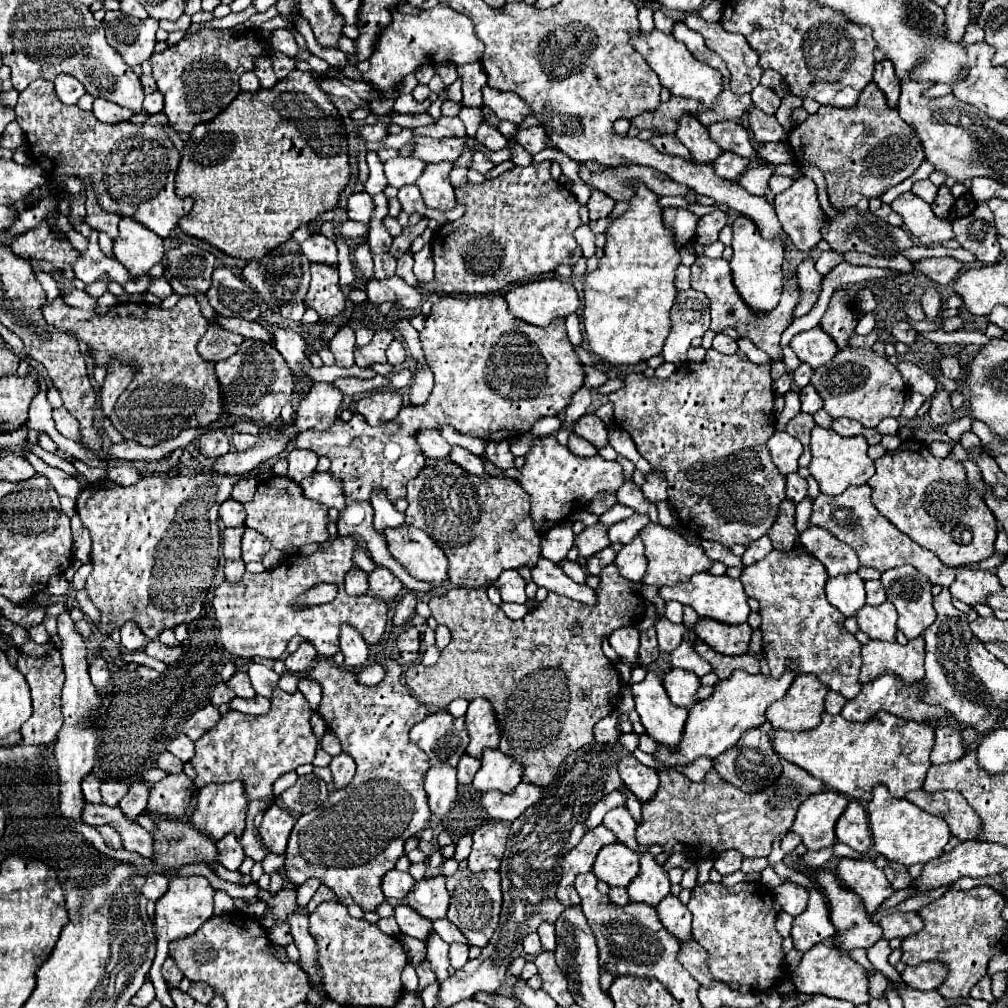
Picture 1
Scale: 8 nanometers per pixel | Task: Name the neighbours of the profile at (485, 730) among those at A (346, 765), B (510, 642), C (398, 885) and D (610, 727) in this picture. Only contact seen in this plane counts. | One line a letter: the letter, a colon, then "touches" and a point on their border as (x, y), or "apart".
A: apart
B: touches (494, 713)
C: apart
D: apart

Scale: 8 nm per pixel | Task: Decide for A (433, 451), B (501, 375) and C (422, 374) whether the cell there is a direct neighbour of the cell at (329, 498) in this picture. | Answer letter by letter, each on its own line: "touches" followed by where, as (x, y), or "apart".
A: apart
B: touches (338, 480)
C: apart

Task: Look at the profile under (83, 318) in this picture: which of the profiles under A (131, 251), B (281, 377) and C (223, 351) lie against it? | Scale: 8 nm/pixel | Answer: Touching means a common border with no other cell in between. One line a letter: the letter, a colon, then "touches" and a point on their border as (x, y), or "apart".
A: apart
B: touches (220, 387)
C: touches (198, 350)

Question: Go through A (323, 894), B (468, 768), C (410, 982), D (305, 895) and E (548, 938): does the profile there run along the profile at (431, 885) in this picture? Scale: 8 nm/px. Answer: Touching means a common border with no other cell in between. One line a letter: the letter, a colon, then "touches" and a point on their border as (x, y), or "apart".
A: apart
B: apart
C: apart
D: apart
E: apart

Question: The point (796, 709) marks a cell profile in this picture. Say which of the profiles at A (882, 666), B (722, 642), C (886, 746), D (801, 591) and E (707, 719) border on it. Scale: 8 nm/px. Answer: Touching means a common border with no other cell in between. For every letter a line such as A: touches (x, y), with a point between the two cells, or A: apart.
A: apart
B: apart
C: touches (801, 731)
D: touches (817, 679)
E: touches (776, 700)

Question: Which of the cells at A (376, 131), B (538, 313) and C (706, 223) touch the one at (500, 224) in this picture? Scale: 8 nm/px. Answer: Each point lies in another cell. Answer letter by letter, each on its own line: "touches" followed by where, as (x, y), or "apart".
A: apart
B: touches (525, 282)
C: apart

